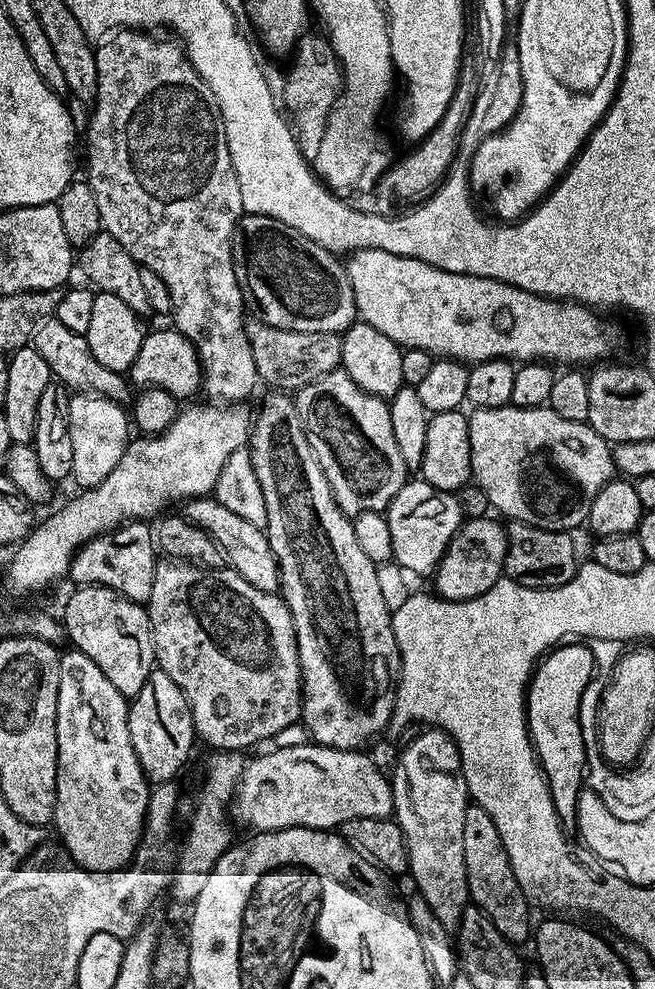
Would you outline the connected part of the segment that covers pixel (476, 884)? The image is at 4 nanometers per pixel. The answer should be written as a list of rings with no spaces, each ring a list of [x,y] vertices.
[[[469,803],[466,810],[466,827],[462,829],[462,854],[466,854],[471,903],[481,908],[490,922],[494,922],[498,934],[502,934],[514,946],[520,946],[530,936],[530,901],[522,886],[518,886],[518,878],[508,861],[506,846],[502,846],[502,838],[498,834],[498,826],[494,826],[494,818],[490,818],[490,814],[486,814],[486,810],[482,810],[482,806],[477,804]]]

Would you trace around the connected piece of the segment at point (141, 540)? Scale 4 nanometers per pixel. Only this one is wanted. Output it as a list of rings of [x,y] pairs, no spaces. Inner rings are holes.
[[[144,522],[121,524],[112,532],[95,536],[89,544],[84,544],[72,558],[68,576],[73,585],[97,584],[103,588],[113,588],[126,598],[137,602],[147,602],[152,589],[152,579],[158,563],[158,549],[154,543],[154,532]]]

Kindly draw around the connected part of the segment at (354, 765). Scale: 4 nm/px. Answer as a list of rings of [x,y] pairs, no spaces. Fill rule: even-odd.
[[[315,742],[308,744],[292,744],[289,748],[276,748],[273,752],[268,752],[265,756],[256,756],[249,759],[244,766],[244,772],[240,776],[240,781],[236,787],[236,795],[232,798],[230,805],[231,815],[236,816],[236,820],[244,828],[253,828],[253,833],[277,832],[287,828],[318,828],[321,830],[336,830],[342,822],[350,822],[350,818],[382,818],[389,819],[393,815],[392,811],[392,782],[387,775],[380,773],[380,768],[365,753],[360,750],[342,750],[341,748],[327,748]]]

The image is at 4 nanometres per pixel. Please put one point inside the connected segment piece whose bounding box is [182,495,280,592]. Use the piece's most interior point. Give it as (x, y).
(246, 548)

